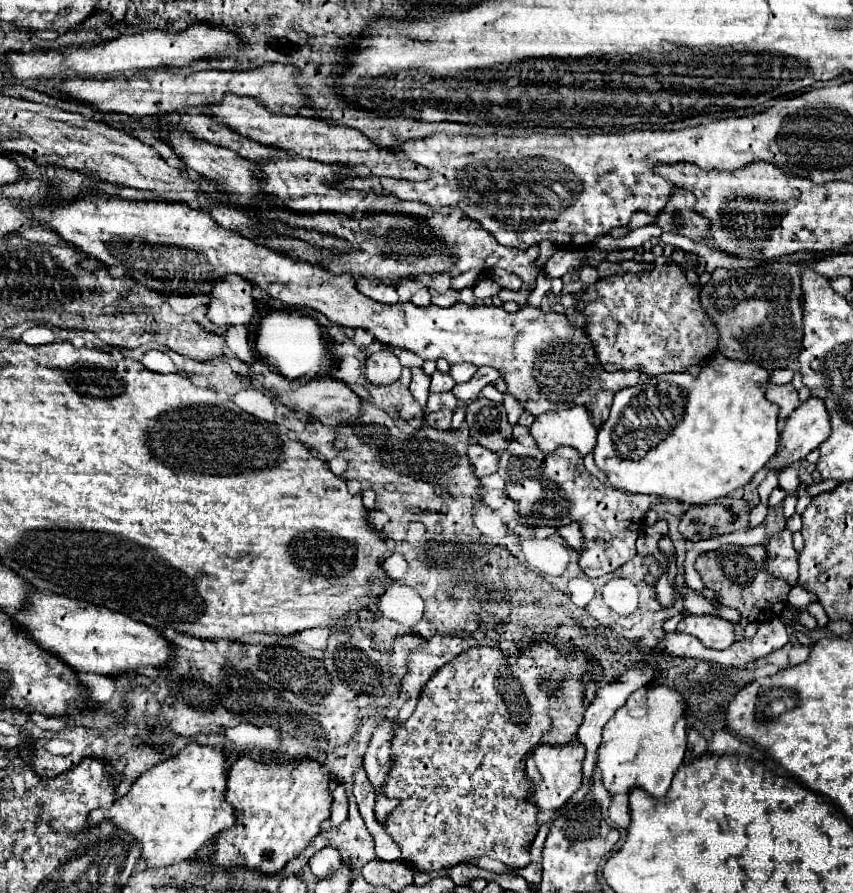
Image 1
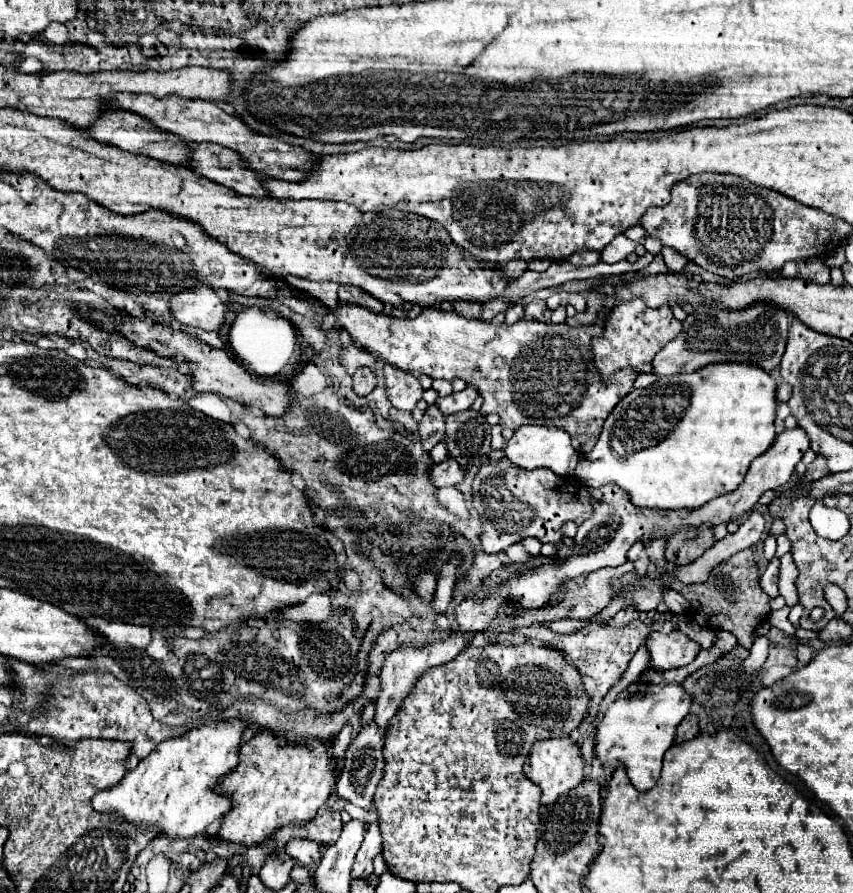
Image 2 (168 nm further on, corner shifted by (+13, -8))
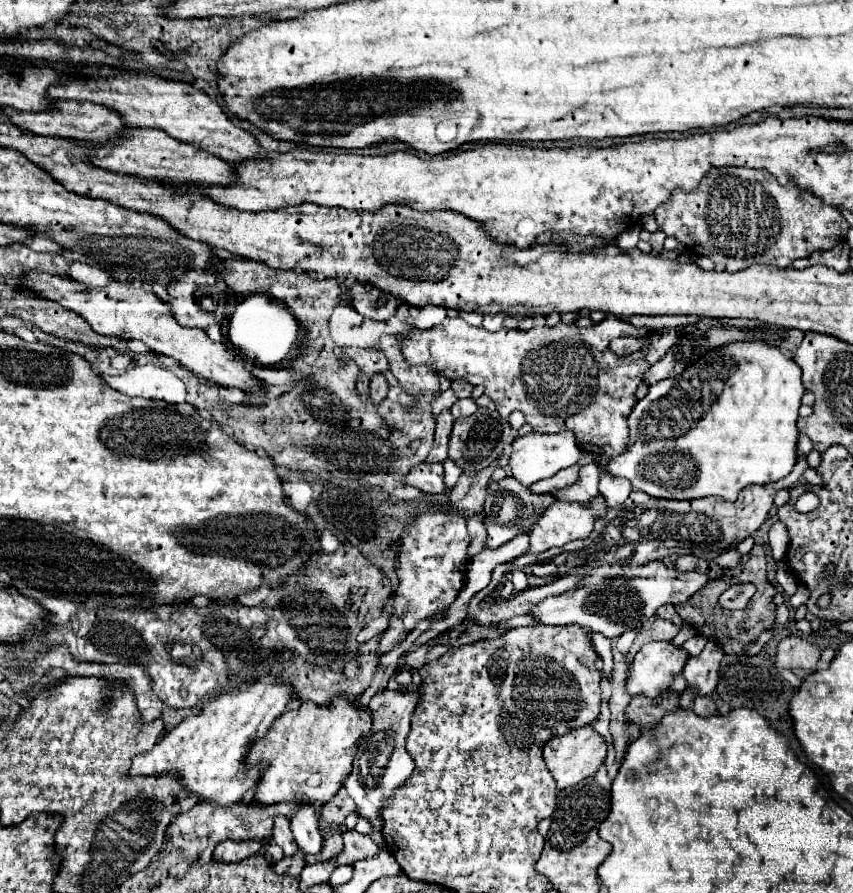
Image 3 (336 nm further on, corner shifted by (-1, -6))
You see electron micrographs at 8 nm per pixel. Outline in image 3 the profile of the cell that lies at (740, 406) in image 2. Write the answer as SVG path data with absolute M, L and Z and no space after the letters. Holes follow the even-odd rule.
M729 343L727 347L709 351L705 357L701 357L697 363L693 363L691 367L687 367L687 371L683 371L683 375L677 375L673 379L663 379L655 385L649 387L647 397L643 397L641 401L635 403L635 407L631 409L631 415L627 419L629 423L629 443L627 443L627 453L619 453L615 457L609 459L609 463L605 465L607 473L613 477L625 477L631 481L633 489L645 491L647 495L653 497L661 497L661 499L697 499L697 497L709 497L709 495L717 495L723 497L725 501L735 501L737 493L751 485L751 483L771 483L771 481L779 481L785 475L789 475L789 471L795 465L797 459L797 409L801 405L801 397L805 393L805 387L801 383L801 369L797 367L795 361L787 359L779 347L771 347L765 343Z

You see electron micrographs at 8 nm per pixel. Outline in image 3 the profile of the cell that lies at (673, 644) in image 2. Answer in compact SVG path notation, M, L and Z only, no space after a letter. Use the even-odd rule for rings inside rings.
M651 641L643 645L629 667L627 691L631 695L659 695L659 691L671 687L689 657L691 655L683 647L675 647L669 641Z

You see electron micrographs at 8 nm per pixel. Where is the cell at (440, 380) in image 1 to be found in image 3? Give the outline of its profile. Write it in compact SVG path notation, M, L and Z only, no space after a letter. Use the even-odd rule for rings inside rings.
M447 389L447 391L443 391L443 393L437 393L435 399L433 399L433 409L431 409L433 415L439 415L441 411L449 409L455 401L457 401L457 397L455 397L455 393L453 393L451 389Z

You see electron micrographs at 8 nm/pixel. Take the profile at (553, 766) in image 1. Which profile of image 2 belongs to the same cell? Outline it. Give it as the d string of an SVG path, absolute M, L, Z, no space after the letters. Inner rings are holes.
M563 737L563 739L537 741L529 751L525 773L533 783L537 783L541 787L541 791L543 791L541 803L549 805L549 803L555 803L561 793L577 787L585 779L583 769L585 769L585 761L583 761L581 747L577 743L573 743L569 737Z

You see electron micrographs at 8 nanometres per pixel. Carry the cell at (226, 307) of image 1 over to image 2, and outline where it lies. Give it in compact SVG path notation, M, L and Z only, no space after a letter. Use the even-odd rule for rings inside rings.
M207 285L177 293L169 301L169 309L181 325L203 331L219 331L225 317L223 301Z

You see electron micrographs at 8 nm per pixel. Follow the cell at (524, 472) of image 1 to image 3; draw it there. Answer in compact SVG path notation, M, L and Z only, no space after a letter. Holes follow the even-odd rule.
M503 477L499 481L491 481L487 485L487 499L485 499L485 527L487 527L487 547L497 549L507 541L515 539L521 533L529 533L531 527L537 523L539 515L553 505L557 497L553 493L533 493L523 487L515 477Z

